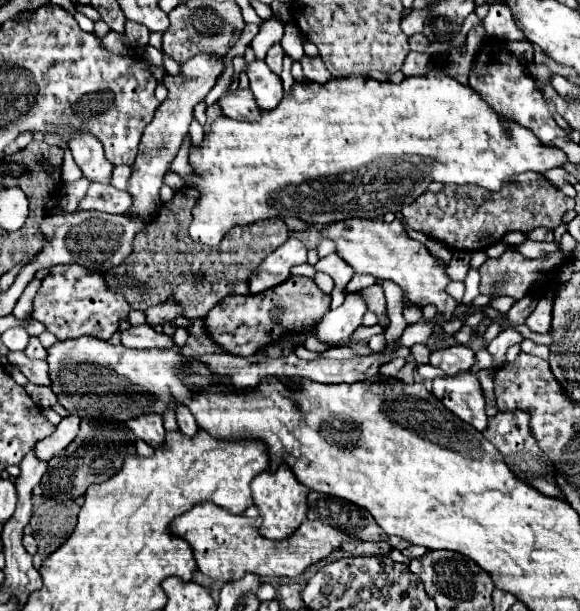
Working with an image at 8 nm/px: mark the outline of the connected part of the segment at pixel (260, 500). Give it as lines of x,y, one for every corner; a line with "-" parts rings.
279,466
275,472
261,472
253,478
251,482
251,492
253,492
253,502
259,508
259,514
263,518
263,526
259,528
259,534
269,538
269,540
283,540
289,538
289,534
295,534
295,530
301,526
307,514
307,494
309,490
293,478
293,472
289,466

